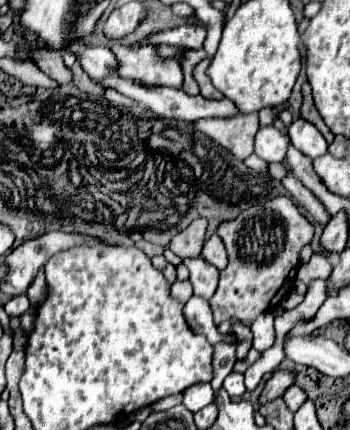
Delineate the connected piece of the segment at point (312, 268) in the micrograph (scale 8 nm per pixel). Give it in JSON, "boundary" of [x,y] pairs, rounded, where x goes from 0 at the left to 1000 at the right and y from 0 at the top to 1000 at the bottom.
{"boundary":[[[909,581],[891,591],[880,614],[863,614],[851,623],[851,651],[863,651],[869,660],[880,660],[891,647],[920,647],[931,651],[931,642],[949,633],[949,605],[926,581]]]}

